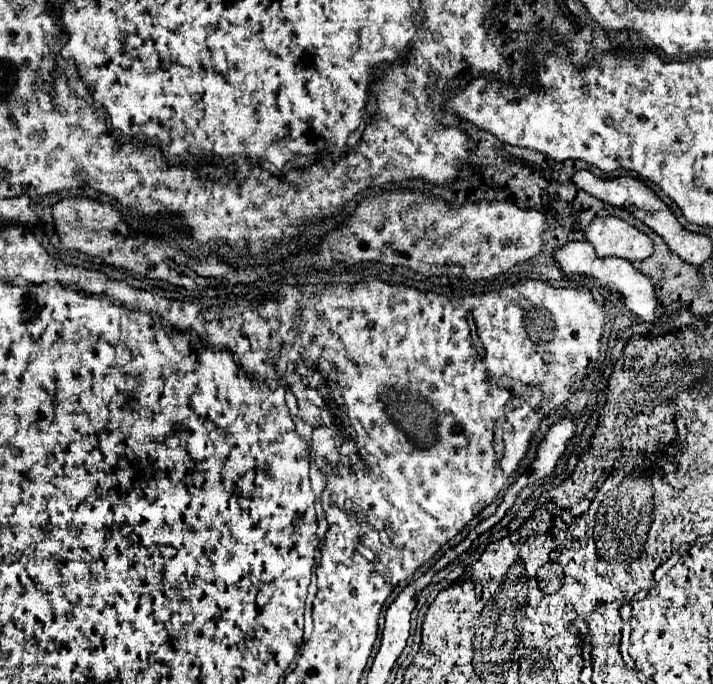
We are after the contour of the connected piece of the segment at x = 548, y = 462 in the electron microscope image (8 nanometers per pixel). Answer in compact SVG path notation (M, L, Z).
M561 419L549 427L547 435L543 437L543 441L537 447L537 455L533 461L531 473L535 477L547 477L555 469L561 453L567 447L567 441L573 437L573 433L575 433L575 425L571 419Z

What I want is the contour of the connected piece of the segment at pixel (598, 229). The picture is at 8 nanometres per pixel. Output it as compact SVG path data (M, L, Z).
M595 217L585 229L585 241L589 241L599 257L617 255L629 261L643 261L653 253L651 239L637 231L633 225L619 217Z

